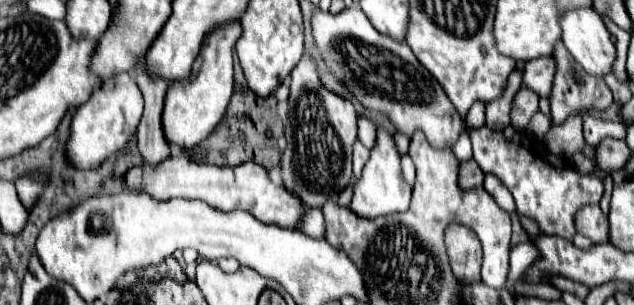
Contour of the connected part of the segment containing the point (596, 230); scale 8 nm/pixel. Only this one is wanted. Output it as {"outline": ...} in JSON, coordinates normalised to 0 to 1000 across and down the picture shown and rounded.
{"outline":[[[943,669],[921,675],[921,682],[912,689],[912,702],[909,702],[909,754],[912,754],[912,767],[927,774],[940,800],[953,800],[962,780],[962,767],[959,767],[959,754],[962,754],[959,708],[946,689]]]}

